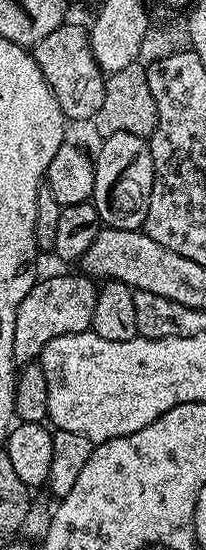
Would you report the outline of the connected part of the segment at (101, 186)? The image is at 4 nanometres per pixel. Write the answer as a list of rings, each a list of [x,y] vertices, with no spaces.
[[[112,134],[101,141],[94,162],[92,202],[103,225],[116,230],[139,230],[146,223],[148,202],[154,185],[154,163],[150,141],[136,134]]]

